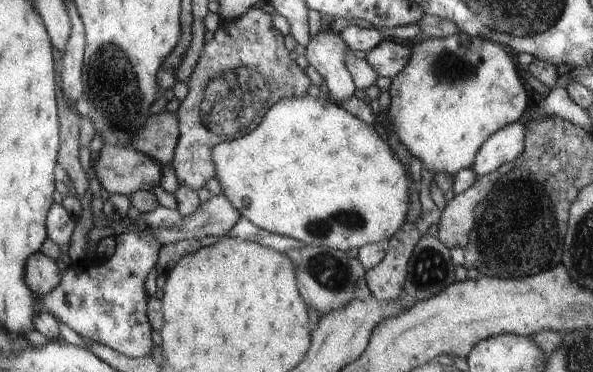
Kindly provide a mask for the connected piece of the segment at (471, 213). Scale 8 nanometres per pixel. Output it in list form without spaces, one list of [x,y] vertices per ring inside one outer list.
[[[494,170],[491,174],[477,174],[470,188],[458,195],[449,195],[438,223],[438,237],[447,248],[465,248],[470,242],[470,234],[475,228],[476,206],[491,192],[492,184],[500,180],[501,174]]]

